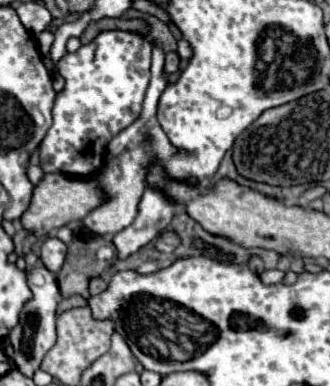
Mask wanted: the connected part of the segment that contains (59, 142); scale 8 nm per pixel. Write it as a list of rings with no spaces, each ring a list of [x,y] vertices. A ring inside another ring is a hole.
[[[129,31],[99,33],[87,47],[79,47],[79,51],[67,53],[59,61],[65,89],[57,93],[53,125],[39,147],[45,173],[59,171],[73,177],[87,177],[105,165],[107,143],[141,113],[149,85],[149,65],[151,43]]]

